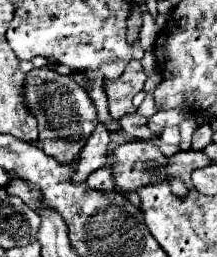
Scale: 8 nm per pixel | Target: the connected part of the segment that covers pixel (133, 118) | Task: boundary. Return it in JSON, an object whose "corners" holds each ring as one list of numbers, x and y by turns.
{"corners":[[125,115,121,119,121,125,123,125,123,133,127,139,157,139,159,133,151,133,151,129,147,129,147,117,143,115]]}

